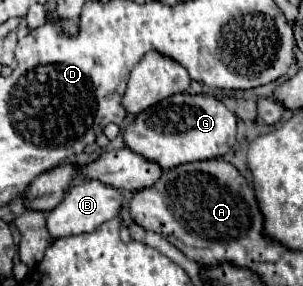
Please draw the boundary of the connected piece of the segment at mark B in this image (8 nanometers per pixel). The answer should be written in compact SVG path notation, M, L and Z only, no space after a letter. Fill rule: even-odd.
M97 180L73 184L69 188L69 194L65 194L65 198L61 200L61 206L55 206L51 212L47 212L47 216L45 216L47 230L53 238L65 238L65 236L77 236L77 234L93 232L105 220L115 218L119 208L121 208L121 194L115 188L105 186Z

